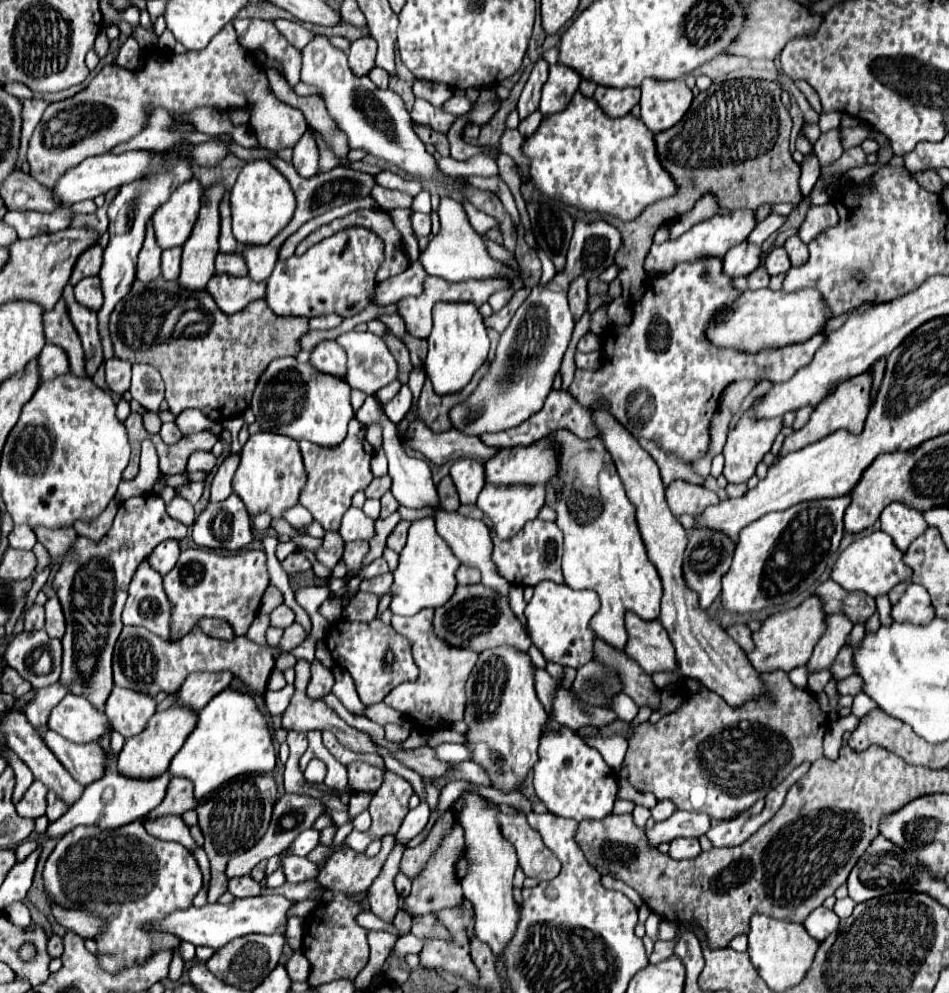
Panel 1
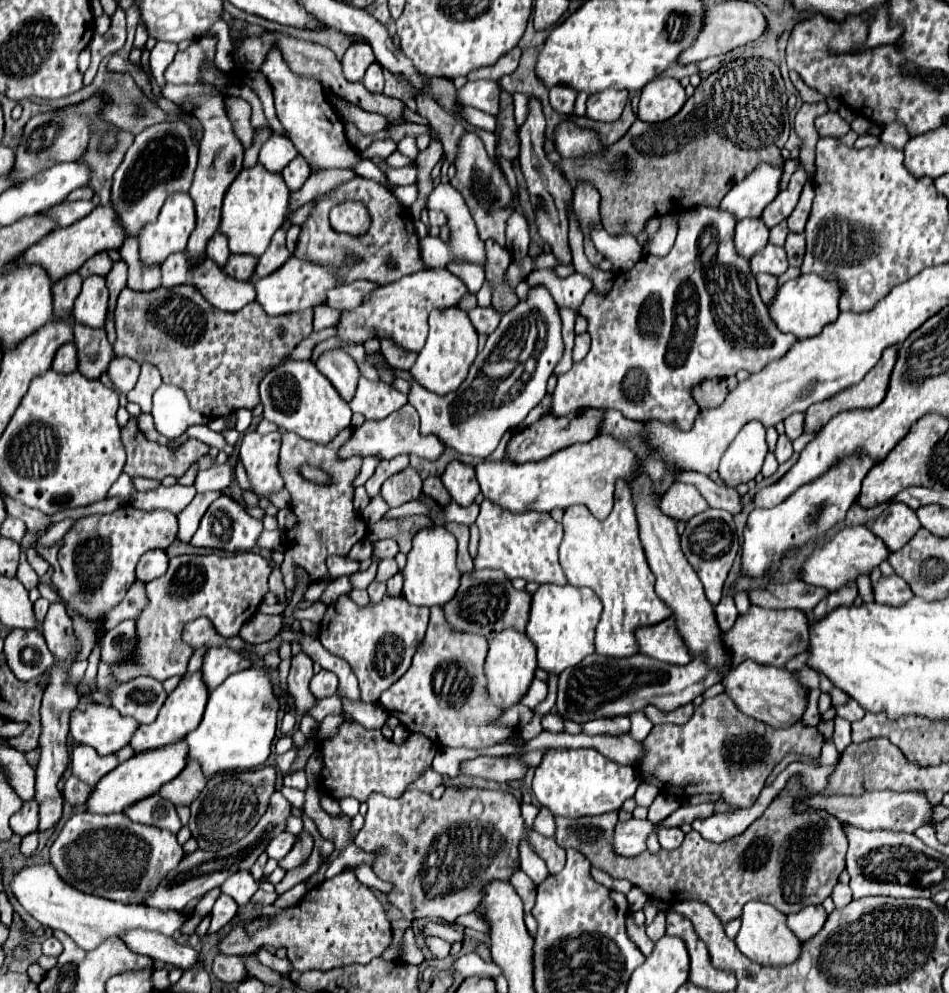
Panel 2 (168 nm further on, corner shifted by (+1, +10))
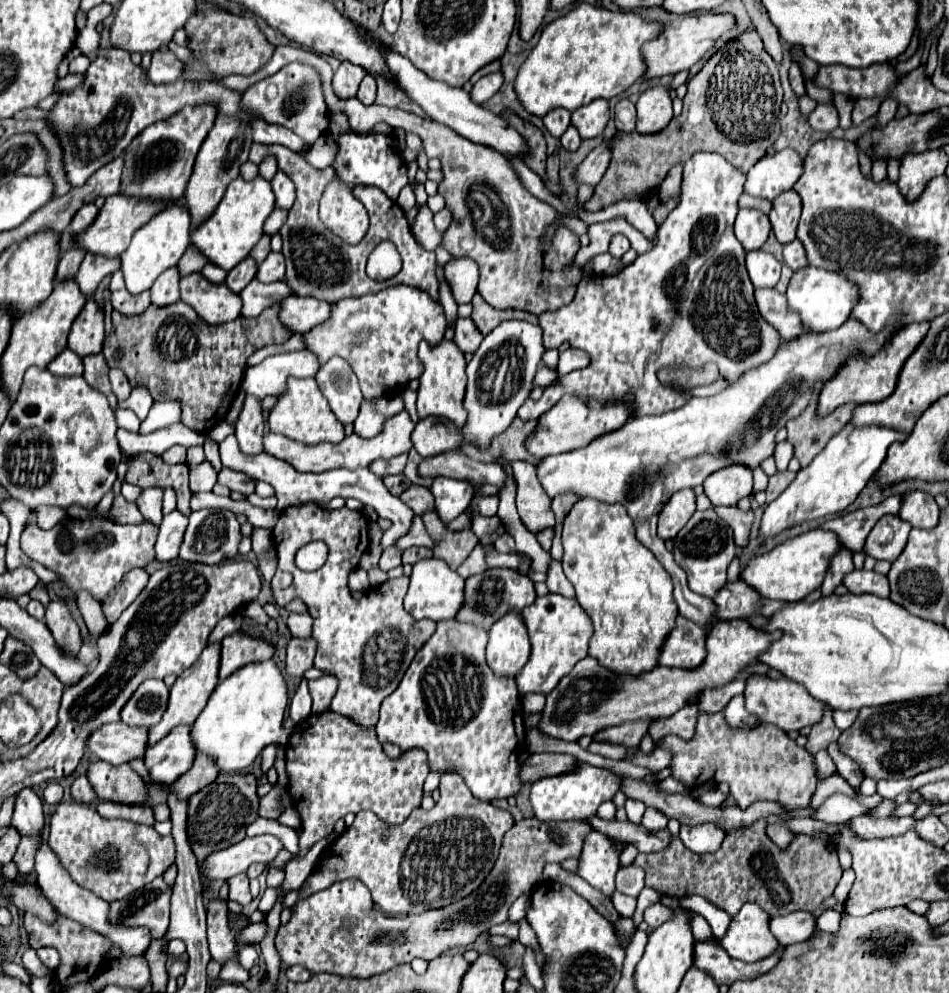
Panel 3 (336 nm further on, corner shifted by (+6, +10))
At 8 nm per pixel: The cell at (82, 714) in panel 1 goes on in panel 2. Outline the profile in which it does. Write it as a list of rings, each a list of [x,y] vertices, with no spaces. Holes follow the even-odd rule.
[[[78,693],[78,707],[70,711],[70,735],[76,743],[84,743],[100,751],[100,755],[116,753],[120,747],[128,745],[132,731],[136,731],[138,723],[134,719],[122,717],[114,707],[102,705],[96,699],[92,699],[90,693]],[[84,707],[84,709],[82,709]]]

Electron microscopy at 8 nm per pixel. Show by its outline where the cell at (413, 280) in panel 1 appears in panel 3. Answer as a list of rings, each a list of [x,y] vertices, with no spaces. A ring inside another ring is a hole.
[[[289,295],[287,299],[279,301],[279,321],[285,329],[291,331],[291,335],[295,333],[307,333],[311,331],[315,325],[323,323],[329,319],[329,311],[331,305],[323,303],[319,299],[311,299],[311,297],[297,297],[297,295]]]

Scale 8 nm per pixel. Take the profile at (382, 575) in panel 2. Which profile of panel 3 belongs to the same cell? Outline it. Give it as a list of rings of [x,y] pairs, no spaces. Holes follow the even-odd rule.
[[[387,547],[387,549],[383,551],[383,555],[381,555],[379,567],[381,567],[383,571],[389,571],[389,569],[393,569],[393,567],[399,567],[399,565],[401,565],[401,555],[403,555],[403,551],[401,551],[399,547]]]

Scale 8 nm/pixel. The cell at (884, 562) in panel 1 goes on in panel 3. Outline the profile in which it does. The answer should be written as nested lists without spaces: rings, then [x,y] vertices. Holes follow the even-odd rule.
[[[813,529],[807,533],[801,533],[793,539],[787,539],[785,543],[777,545],[775,549],[753,557],[747,567],[741,571],[739,579],[747,583],[751,589],[755,589],[763,599],[777,599],[777,601],[801,601],[805,599],[813,589],[821,587],[823,575],[827,571],[827,563],[831,561],[831,555],[839,549],[839,541],[835,533]]]

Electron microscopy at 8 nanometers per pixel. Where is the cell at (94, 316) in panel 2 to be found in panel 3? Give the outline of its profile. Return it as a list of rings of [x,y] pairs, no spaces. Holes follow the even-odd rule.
[[[89,299],[85,305],[85,311],[75,319],[75,323],[71,327],[67,347],[81,357],[97,355],[97,353],[101,353],[103,339],[105,339],[103,313],[97,307],[97,303]]]

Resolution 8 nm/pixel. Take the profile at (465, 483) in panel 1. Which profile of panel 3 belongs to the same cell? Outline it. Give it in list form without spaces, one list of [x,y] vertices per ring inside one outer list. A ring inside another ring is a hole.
[[[439,477],[431,485],[431,493],[435,497],[435,511],[439,519],[443,523],[451,523],[469,507],[475,495],[475,489],[467,481]]]

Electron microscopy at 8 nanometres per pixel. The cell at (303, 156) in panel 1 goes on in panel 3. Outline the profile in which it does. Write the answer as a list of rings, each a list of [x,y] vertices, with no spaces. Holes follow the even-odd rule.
[[[283,171],[275,173],[275,177],[271,179],[271,189],[275,193],[275,207],[279,207],[279,209],[293,207],[295,185],[291,183],[291,179],[287,179],[287,175],[283,175]]]

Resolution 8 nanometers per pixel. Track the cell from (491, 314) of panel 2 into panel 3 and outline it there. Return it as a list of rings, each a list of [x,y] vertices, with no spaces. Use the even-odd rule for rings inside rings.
[[[461,319],[455,325],[455,337],[453,337],[455,345],[461,349],[461,353],[475,353],[483,341],[483,335],[479,333],[479,329],[475,327],[475,323],[471,323],[471,319]]]

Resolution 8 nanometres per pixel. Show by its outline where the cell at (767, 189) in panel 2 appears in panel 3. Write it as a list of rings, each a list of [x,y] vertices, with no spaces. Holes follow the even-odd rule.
[[[781,149],[775,153],[769,153],[765,157],[761,157],[753,169],[747,173],[747,181],[745,181],[745,191],[749,195],[755,197],[765,197],[765,199],[775,199],[775,195],[781,195],[783,191],[789,191],[797,179],[803,175],[803,159],[799,157],[799,153],[795,153],[793,149]]]

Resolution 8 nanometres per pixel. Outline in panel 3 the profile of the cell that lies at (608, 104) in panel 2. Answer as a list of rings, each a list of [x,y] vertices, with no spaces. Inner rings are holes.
[[[595,99],[595,103],[579,107],[579,111],[571,115],[571,125],[579,131],[581,139],[601,135],[607,121],[609,121],[609,103],[605,99]]]

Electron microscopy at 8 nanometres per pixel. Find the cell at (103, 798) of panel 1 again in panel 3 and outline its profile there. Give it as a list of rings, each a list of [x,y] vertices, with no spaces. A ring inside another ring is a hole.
[[[181,725],[175,727],[165,739],[147,749],[145,765],[155,781],[171,785],[191,769],[195,753],[197,749],[191,737],[191,725]]]

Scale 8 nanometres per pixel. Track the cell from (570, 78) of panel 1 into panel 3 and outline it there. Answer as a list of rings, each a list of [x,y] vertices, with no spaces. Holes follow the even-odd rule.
[[[553,111],[551,115],[547,115],[547,119],[543,119],[543,123],[545,123],[545,127],[547,127],[547,131],[553,135],[553,137],[561,137],[565,131],[567,131],[567,127],[569,127],[569,123],[571,123],[571,113],[567,113],[567,111]]]

